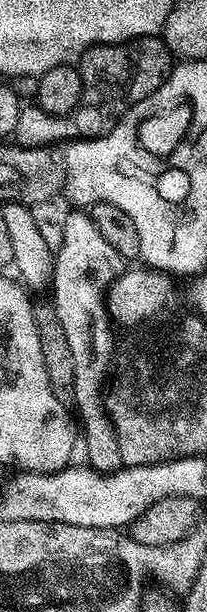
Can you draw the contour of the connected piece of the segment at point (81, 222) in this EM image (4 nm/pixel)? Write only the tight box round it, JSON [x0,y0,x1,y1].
[51,208,126,474]

